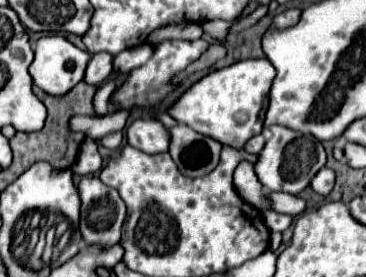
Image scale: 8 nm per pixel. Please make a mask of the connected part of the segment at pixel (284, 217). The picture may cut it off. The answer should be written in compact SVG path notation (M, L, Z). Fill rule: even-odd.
M265 212L265 224L271 232L283 232L289 228L289 224L293 222L293 218L289 214L281 214L281 212Z

